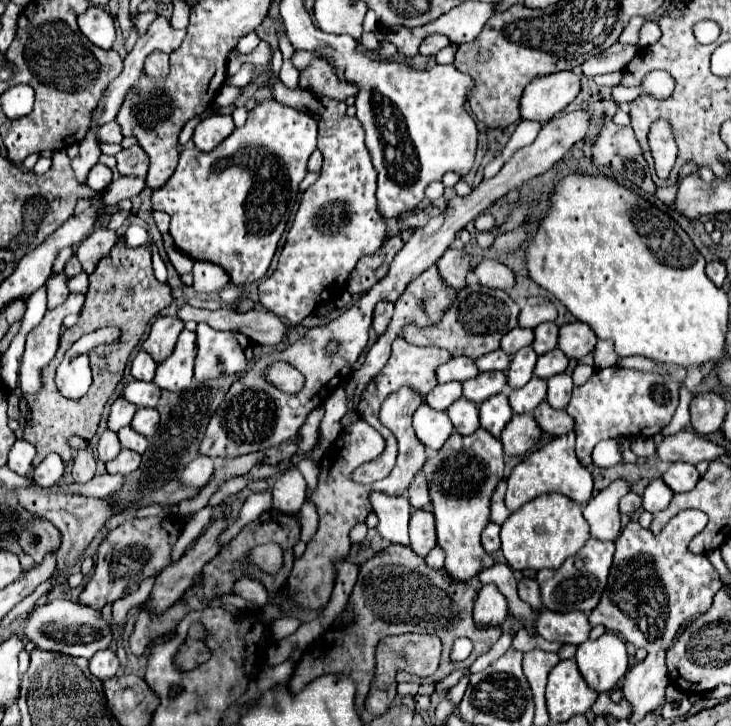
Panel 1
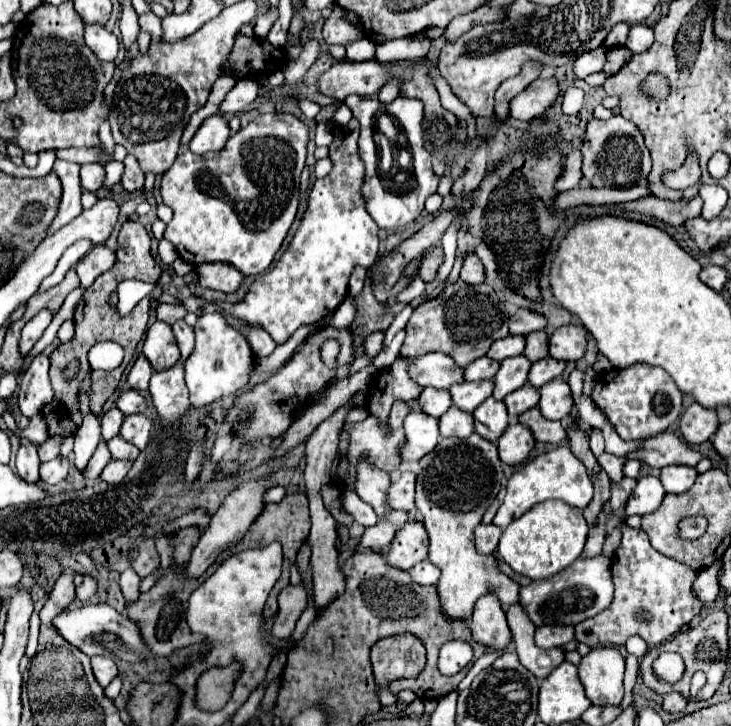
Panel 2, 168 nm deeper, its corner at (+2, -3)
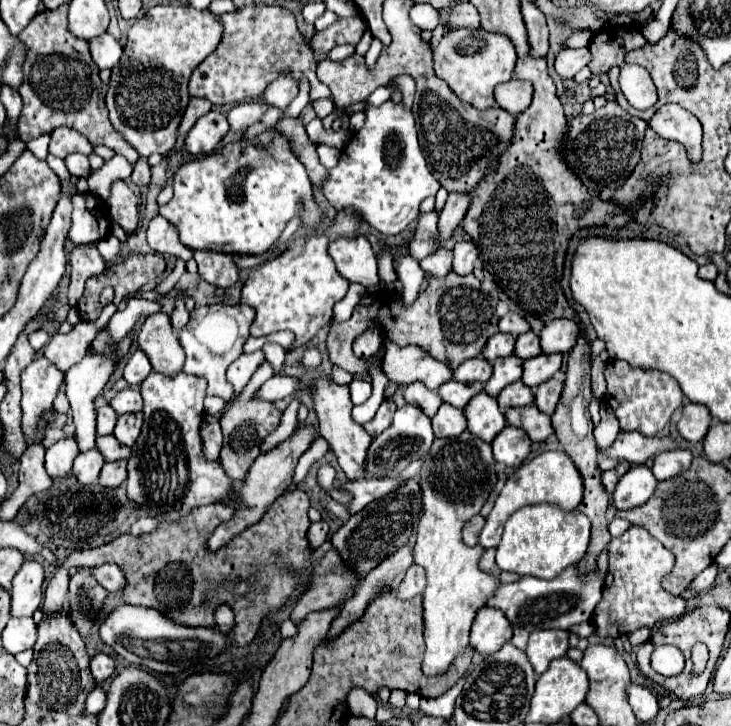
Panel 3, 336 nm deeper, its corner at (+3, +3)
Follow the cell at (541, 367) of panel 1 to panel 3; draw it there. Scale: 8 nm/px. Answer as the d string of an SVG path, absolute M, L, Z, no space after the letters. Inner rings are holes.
M540 354L536 358L524 360L524 376L522 382L530 388L540 386L550 380L562 366L562 354Z

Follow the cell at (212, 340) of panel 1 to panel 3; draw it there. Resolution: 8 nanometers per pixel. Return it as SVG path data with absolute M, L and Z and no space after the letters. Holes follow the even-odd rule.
M200 306L190 314L190 322L184 330L178 332L180 344L186 352L184 372L202 376L208 382L208 396L218 396L224 402L230 402L234 396L232 384L226 380L228 366L242 354L242 346L248 340L248 328L252 324L252 310L248 306Z

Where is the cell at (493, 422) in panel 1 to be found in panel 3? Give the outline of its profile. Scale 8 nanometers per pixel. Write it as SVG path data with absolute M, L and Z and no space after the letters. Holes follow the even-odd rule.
M486 392L476 394L464 410L468 418L468 430L482 438L484 442L492 442L496 434L506 426L506 416L498 406L498 400Z

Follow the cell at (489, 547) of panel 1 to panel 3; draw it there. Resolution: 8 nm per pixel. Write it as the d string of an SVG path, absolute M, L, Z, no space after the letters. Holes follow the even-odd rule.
M476 514L472 520L466 522L466 526L462 530L462 536L464 536L464 544L466 546L476 546L478 544L478 536L480 536L484 524L486 524L486 520L480 514Z

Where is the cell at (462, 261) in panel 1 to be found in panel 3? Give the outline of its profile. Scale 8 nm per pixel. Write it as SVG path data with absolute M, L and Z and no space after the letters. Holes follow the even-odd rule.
M428 212L422 214L418 220L418 228L416 234L410 242L410 256L414 260L424 260L426 256L434 254L440 248L440 234L438 234L438 214L436 212Z

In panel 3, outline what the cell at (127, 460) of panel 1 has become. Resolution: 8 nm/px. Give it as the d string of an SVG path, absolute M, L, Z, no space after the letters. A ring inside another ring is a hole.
M116 460L116 462L106 462L102 466L102 472L100 472L100 478L98 482L102 486L108 486L108 488L116 488L120 486L124 480L126 480L126 464L128 460Z

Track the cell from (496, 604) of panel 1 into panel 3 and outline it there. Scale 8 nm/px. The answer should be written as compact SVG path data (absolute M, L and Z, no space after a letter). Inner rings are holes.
M482 606L476 612L472 632L470 632L470 646L480 652L482 656L490 656L500 646L510 642L512 638L512 624L502 614L502 610L496 610L492 606Z

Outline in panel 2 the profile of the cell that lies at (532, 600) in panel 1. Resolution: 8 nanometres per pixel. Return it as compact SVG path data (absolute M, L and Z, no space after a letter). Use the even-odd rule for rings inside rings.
M473 432L469 438L441 438L439 444L419 460L421 472L417 474L417 498L415 504L423 514L423 526L429 534L429 562L439 570L437 594L441 600L441 612L449 620L469 620L477 598L487 592L497 594L503 608L517 604L519 584L501 574L493 555L477 554L473 544L473 528L481 522L481 516L495 500L501 488L501 460L497 446Z

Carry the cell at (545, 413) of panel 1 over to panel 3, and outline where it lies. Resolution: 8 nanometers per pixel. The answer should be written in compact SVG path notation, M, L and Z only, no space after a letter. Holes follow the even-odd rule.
M536 404L520 406L520 408L508 408L504 414L512 426L524 428L532 442L544 442L548 436L554 434L550 416L542 414Z

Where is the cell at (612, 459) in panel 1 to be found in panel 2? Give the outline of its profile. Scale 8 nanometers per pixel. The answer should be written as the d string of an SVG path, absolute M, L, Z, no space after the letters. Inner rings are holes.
M599 428L591 430L591 450L595 456L599 456L605 450L605 440L603 440L603 432Z

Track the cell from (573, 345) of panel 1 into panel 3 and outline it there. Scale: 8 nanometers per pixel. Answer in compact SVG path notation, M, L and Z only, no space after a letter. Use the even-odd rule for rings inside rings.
M552 320L544 326L540 334L540 346L544 354L554 354L554 352L570 352L580 336L580 328L574 320Z

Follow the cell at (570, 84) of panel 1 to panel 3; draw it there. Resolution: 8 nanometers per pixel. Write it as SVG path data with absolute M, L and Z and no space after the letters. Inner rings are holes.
M510 80L510 82L504 82L500 86L496 86L496 104L510 112L512 116L518 116L522 114L524 110L528 110L530 102L532 102L532 94L534 94L534 88L532 88L532 82L528 80Z

